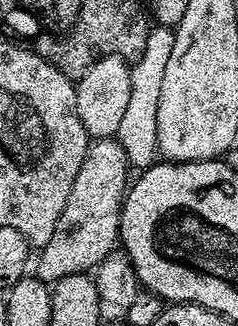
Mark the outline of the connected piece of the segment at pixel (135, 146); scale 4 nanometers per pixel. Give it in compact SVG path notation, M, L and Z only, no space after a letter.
M157 25L150 28L147 35L147 47L143 47L143 55L132 62L129 74L131 75L131 96L123 114L123 120L119 122L119 131L115 140L121 144L127 155L130 166L134 170L144 171L158 160L157 152L157 116L159 115L159 94L163 91L163 71L167 68L167 59L171 59L171 50L175 48L175 32L170 26Z

